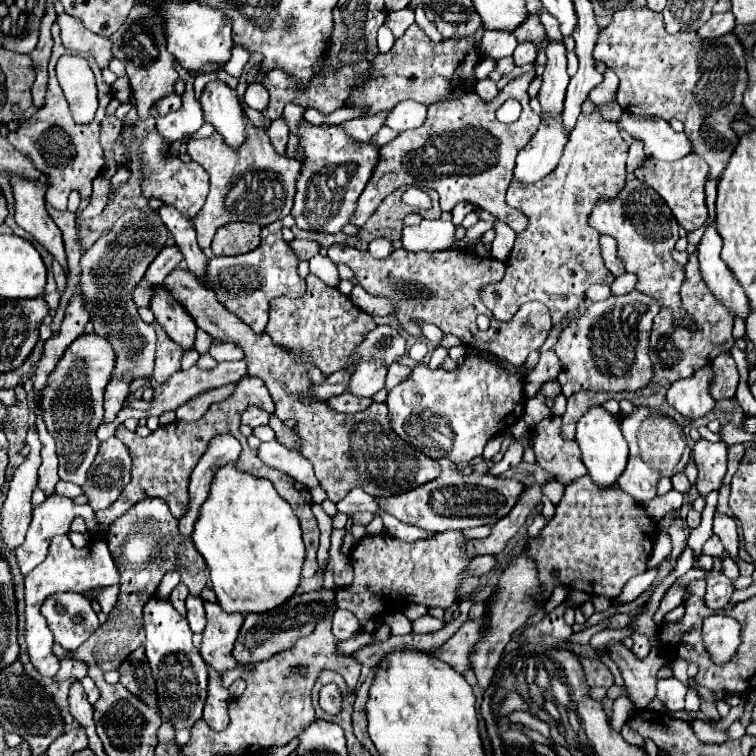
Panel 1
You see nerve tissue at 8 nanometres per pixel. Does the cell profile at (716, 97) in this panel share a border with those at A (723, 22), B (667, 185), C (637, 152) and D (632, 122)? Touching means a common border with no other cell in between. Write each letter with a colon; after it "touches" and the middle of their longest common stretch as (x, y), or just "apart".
A: touches (711, 38)
B: touches (704, 162)
C: apart
D: touches (648, 115)

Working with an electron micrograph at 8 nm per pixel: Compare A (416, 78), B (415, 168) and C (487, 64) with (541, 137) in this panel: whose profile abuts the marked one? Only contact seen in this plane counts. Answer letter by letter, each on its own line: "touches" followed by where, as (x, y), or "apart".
A: apart
B: touches (523, 147)
C: apart

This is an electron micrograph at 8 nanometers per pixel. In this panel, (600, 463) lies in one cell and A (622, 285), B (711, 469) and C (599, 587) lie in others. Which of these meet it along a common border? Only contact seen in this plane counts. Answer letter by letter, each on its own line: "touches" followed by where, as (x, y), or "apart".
A: apart
B: apart
C: touches (597, 484)

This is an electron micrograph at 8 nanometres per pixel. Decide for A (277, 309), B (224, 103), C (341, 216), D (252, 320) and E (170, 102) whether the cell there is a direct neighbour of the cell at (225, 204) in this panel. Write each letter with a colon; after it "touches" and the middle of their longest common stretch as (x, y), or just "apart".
A: apart
B: touches (227, 142)
C: touches (296, 187)
D: touches (271, 223)
E: apart

